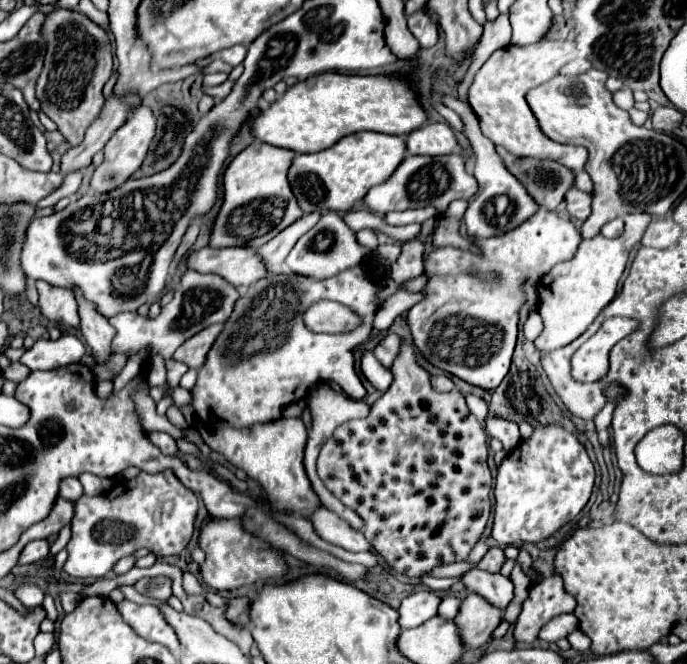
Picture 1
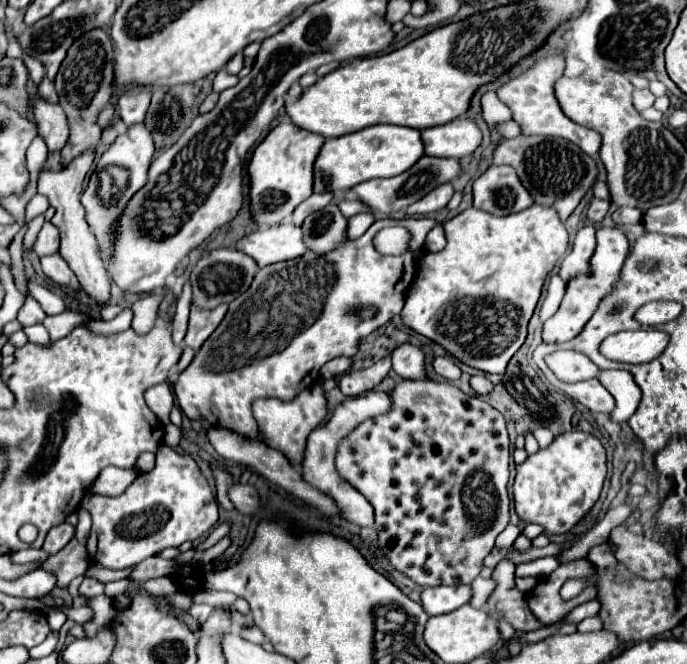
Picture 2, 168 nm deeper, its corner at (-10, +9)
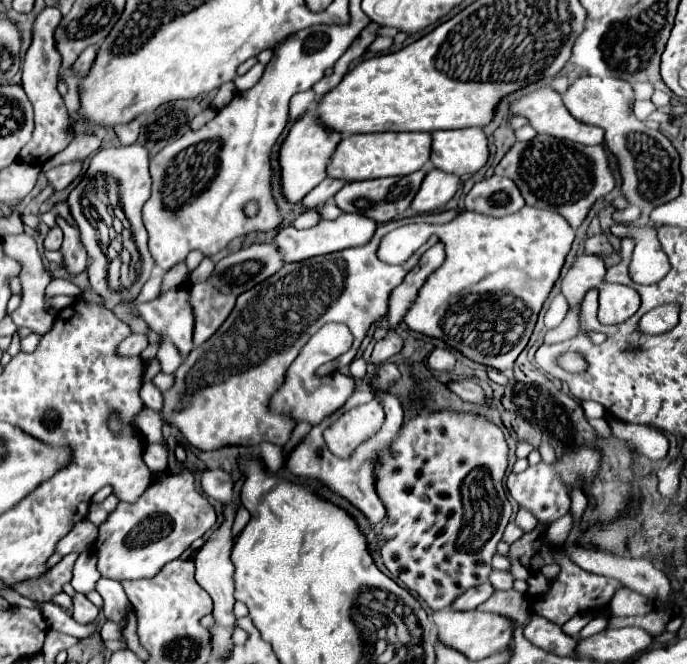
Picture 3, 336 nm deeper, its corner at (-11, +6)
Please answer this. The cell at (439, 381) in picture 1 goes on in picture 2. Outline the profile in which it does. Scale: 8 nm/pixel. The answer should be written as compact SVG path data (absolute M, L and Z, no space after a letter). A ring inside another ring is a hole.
M450 356L436 357L434 360L434 370L444 376L446 380L458 380L460 378L460 368L454 364L454 360Z

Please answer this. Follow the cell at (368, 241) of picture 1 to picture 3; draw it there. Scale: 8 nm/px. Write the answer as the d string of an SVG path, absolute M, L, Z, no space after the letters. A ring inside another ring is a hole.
M341 213L339 219L323 221L323 223L315 225L307 231L299 231L295 227L281 227L279 233L277 233L277 239L273 243L279 245L279 249L283 251L283 257L287 261L303 261L303 259L311 259L311 257L317 257L317 255L343 251L347 247L365 245L373 239L375 229L377 229L377 223L373 219L367 219L367 217L357 215L357 213Z

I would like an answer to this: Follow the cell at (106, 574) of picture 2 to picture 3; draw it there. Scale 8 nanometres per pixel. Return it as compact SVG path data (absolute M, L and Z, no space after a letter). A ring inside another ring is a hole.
M83 551L79 559L75 561L73 569L73 579L71 585L77 593L89 593L95 589L95 583L99 581L99 571L97 571L97 555L95 551Z

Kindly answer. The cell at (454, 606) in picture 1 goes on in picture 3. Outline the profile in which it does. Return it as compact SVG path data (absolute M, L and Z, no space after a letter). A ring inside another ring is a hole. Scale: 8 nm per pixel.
M493 569L491 571L491 575L489 575L489 581L491 581L491 585L499 591L499 589L503 589L503 591L507 591L507 589L511 589L513 587L513 575L511 575L511 571L507 569L507 571L497 571L497 569Z

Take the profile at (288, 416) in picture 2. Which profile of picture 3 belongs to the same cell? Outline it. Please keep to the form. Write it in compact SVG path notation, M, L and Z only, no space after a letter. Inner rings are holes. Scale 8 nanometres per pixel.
M289 369L285 385L273 395L271 409L283 411L285 415L295 417L297 421L309 421L311 425L321 423L327 415L335 413L345 405L345 401L355 391L355 379L351 375L343 373L331 373L331 375L317 375L317 369Z

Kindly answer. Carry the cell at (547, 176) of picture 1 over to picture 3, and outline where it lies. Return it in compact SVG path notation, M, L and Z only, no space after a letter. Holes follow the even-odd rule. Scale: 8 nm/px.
M537 135L527 143L517 141L499 161L495 173L513 179L527 205L553 209L575 229L585 221L593 203L611 193L615 187L615 177L603 145L587 147L567 139L555 139L551 135Z

